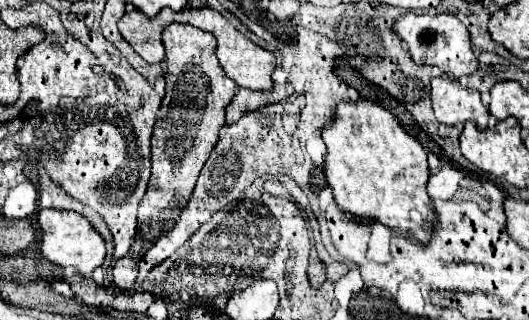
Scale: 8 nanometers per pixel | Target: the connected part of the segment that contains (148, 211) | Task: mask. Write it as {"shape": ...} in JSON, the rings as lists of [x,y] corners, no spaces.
{"shape":[[[171,23],[163,31],[163,45],[167,51],[167,93],[157,113],[155,133],[151,139],[153,167],[147,193],[141,199],[137,213],[137,241],[133,243],[129,253],[113,265],[113,283],[123,291],[131,289],[135,283],[141,243],[145,247],[153,245],[151,241],[161,237],[187,205],[199,171],[203,169],[219,139],[219,129],[225,125],[225,109],[237,91],[237,85],[223,73],[215,57],[213,33],[201,31],[193,25]]]}

